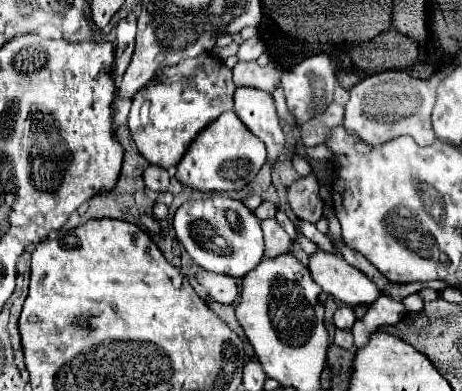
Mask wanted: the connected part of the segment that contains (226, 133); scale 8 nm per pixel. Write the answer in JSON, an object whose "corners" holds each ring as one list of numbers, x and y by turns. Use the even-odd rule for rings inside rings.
{"corners":[[231,110,213,120,201,136,197,136,181,162,177,164,177,180,193,190,201,192,231,192,247,186,267,160,265,144,253,136,239,116]]}

